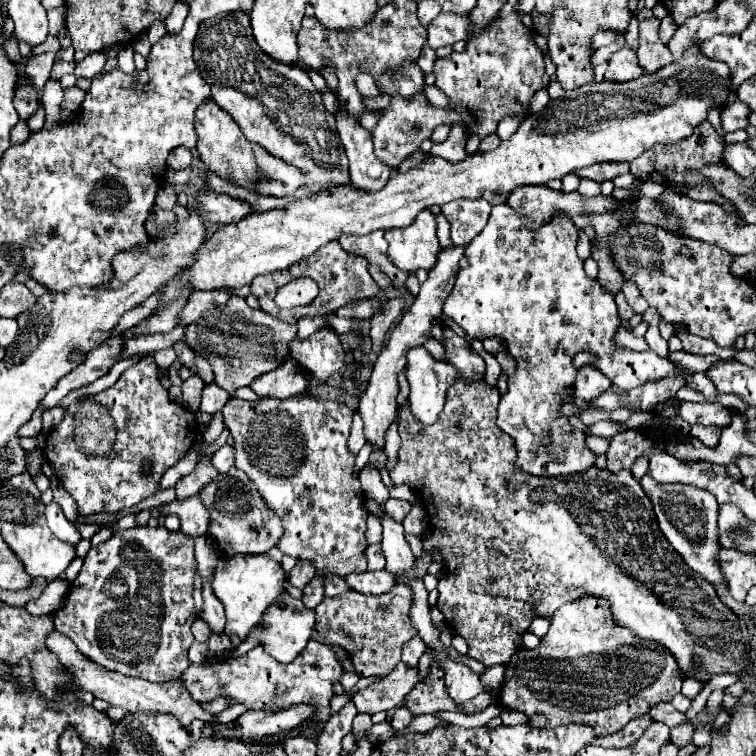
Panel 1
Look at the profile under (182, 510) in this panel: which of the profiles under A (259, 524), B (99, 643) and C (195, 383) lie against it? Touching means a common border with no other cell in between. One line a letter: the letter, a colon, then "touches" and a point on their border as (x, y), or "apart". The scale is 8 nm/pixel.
A: touches (207, 511)
B: touches (185, 534)
C: apart

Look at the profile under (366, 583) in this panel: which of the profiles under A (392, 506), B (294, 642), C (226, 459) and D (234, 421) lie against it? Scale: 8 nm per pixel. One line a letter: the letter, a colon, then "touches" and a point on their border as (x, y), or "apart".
A: apart
B: apart
C: apart
D: touches (355, 570)

